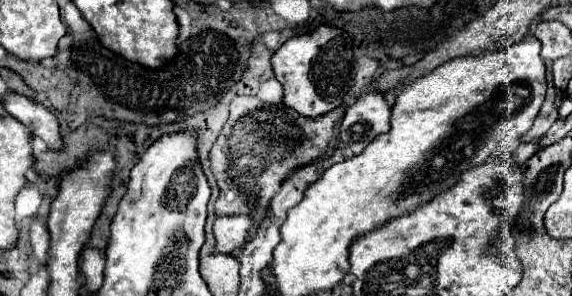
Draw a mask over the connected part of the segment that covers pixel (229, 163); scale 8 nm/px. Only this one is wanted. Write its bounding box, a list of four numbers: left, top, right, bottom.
[209,95,345,259]

